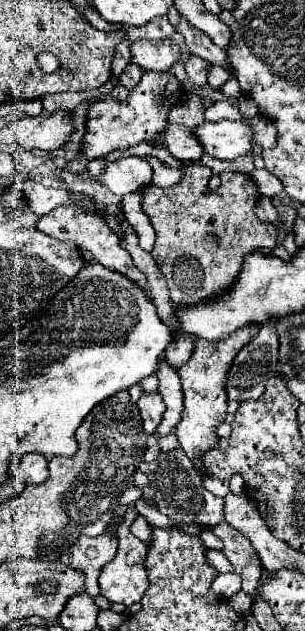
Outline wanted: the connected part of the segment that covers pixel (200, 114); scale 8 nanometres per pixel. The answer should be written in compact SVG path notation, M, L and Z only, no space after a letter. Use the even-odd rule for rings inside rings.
M191 95L190 98L185 98L182 103L174 106L168 115L168 125L178 124L189 128L195 128L204 122L204 108L202 101L197 95Z

